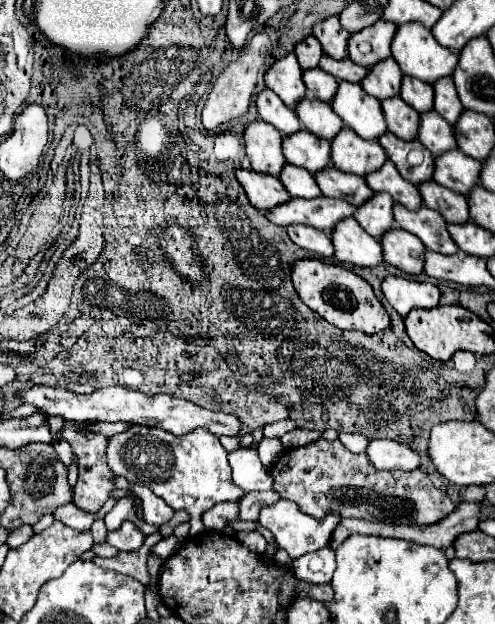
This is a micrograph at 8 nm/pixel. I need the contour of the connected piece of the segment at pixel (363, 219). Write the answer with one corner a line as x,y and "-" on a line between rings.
380,192
380,194
374,194
374,198
370,198
370,202
362,204
356,210
354,218
370,236
380,240
388,230
394,228
392,210
394,210
394,200
388,194

